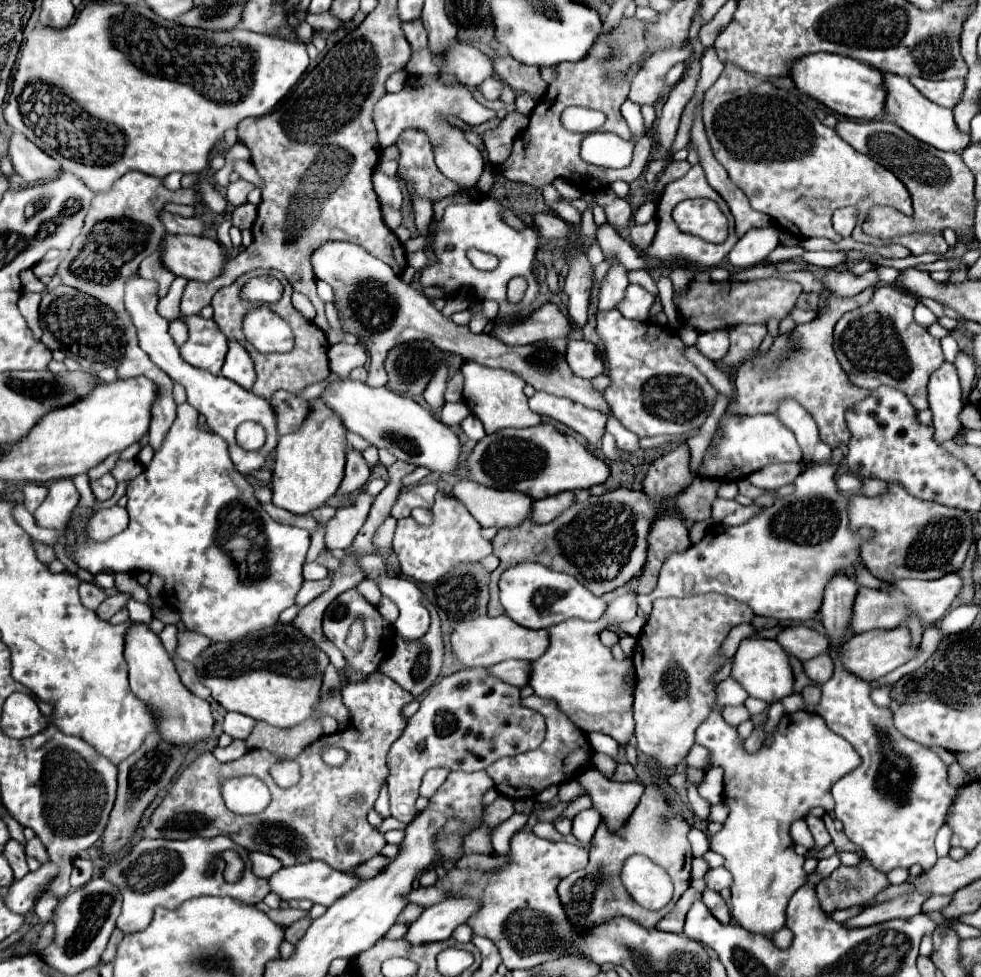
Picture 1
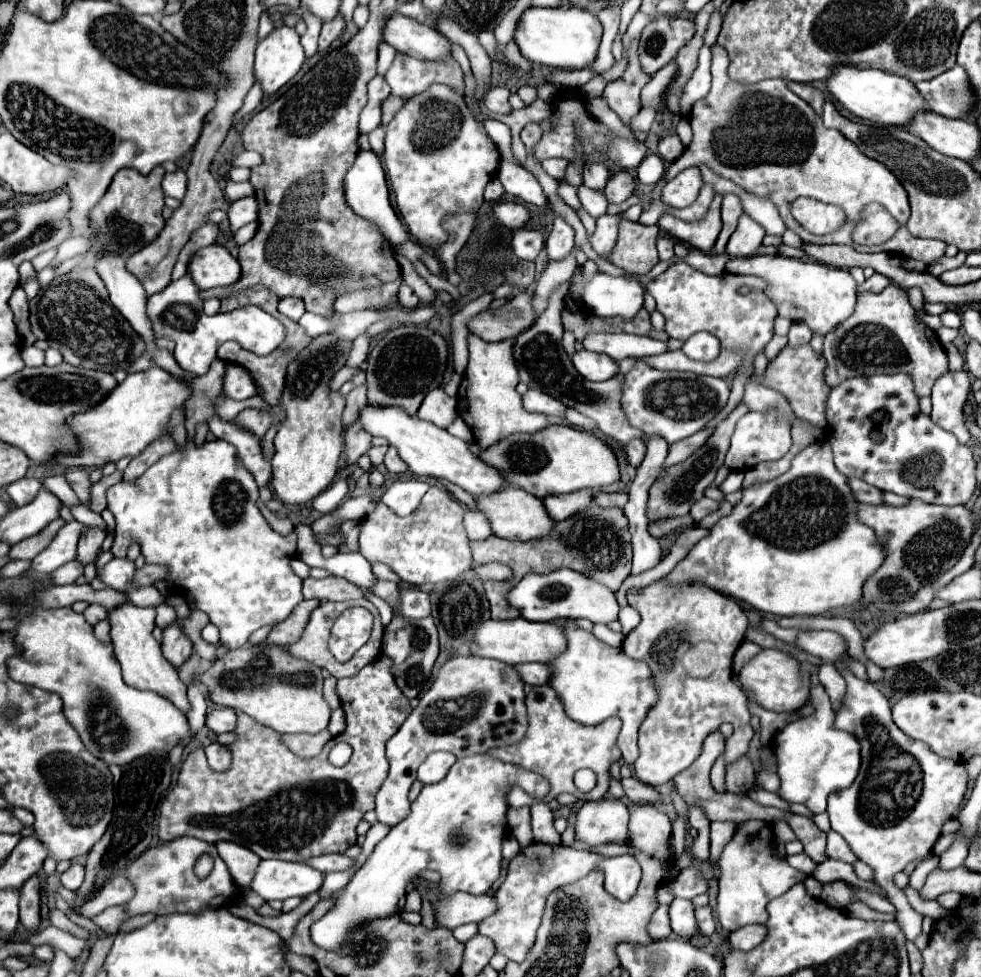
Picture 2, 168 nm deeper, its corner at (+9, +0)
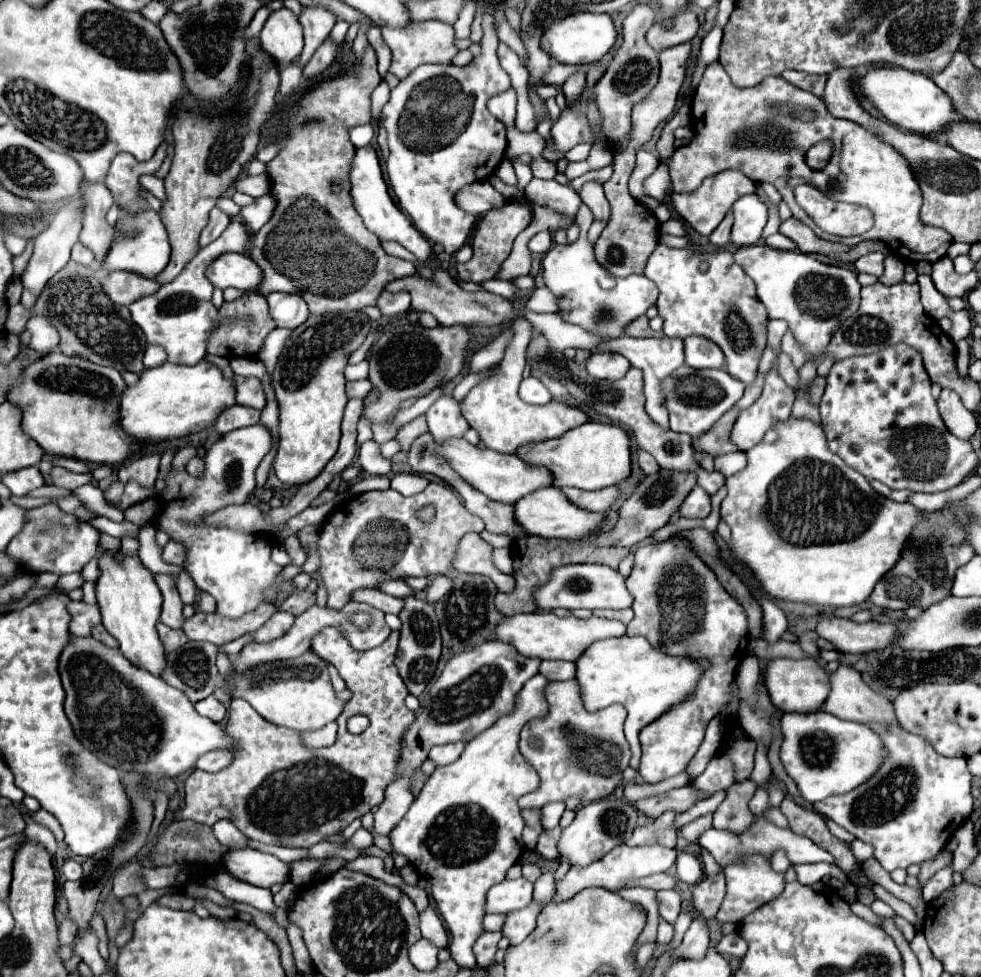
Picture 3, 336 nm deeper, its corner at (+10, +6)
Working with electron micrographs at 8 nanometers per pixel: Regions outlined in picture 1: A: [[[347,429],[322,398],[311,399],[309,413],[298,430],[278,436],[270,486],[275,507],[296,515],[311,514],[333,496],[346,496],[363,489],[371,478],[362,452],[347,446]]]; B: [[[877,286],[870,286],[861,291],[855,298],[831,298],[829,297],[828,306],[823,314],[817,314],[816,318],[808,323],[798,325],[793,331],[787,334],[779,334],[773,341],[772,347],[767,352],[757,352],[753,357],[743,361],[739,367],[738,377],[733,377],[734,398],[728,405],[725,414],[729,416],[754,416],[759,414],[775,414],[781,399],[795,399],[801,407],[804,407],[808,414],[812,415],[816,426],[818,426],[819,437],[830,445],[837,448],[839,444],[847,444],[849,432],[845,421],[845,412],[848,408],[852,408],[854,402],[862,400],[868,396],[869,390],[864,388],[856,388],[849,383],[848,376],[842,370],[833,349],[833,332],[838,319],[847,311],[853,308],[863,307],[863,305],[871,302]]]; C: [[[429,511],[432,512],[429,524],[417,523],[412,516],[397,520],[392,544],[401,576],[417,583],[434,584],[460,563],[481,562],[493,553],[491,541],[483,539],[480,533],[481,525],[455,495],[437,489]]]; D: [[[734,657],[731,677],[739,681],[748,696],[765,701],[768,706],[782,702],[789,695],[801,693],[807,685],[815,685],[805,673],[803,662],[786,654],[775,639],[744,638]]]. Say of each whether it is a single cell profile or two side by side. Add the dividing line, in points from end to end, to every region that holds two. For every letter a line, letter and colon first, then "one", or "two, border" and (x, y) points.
A: two, border (348, 447), (345, 452), (346, 460), (343, 476), (336, 490), (337, 494)
B: one
C: one
D: two, border (789, 656), (788, 661), (793, 673), (793, 690), (795, 693)

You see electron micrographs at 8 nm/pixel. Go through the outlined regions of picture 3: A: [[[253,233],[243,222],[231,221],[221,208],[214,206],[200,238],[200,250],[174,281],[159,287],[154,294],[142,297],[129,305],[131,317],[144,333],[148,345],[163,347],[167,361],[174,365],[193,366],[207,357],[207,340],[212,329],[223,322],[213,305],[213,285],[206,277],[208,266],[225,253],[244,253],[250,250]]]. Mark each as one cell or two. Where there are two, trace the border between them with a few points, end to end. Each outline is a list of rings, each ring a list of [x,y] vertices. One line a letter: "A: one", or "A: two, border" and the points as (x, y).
A: two, border (231, 221), (213, 241), (200, 248)

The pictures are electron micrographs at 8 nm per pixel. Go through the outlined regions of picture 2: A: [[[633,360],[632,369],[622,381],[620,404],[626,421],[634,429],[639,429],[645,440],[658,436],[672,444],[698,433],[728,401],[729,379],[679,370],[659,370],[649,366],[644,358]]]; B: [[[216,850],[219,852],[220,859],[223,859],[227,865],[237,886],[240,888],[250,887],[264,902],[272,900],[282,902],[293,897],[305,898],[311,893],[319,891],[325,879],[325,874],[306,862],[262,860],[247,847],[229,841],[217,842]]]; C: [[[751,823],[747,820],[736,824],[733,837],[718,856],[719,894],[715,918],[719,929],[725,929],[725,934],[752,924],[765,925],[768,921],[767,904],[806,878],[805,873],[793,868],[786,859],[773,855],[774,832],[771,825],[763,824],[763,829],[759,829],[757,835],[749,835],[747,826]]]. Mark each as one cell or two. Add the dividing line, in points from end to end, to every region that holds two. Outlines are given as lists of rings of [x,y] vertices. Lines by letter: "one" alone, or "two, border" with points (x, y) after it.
A: one
B: two, border (262, 860), (255, 869), (250, 886)
C: one

